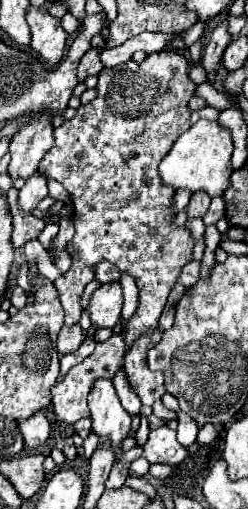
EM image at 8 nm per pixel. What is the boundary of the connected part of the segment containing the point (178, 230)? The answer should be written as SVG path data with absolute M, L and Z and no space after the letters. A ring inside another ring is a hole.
M161 50L149 54L141 64L129 60L115 68L105 68L103 72L99 72L97 98L91 104L81 106L71 120L65 120L59 128L55 128L53 132L55 146L45 154L45 158L39 164L41 172L49 174L53 180L65 186L75 208L73 246L77 250L77 258L73 260L71 270L65 272L63 278L53 282L59 292L61 306L65 310L65 324L71 326L79 322L81 316L79 300L85 286L95 276L93 272L95 264L99 264L101 260L109 260L121 272L131 274L139 286L141 304L133 314L133 318L127 322L127 328L123 332L127 350L133 346L135 340L139 340L143 334L159 326L159 316L163 312L171 288L177 284L183 266L193 260L195 240L191 238L191 230L187 226L173 224L175 190L163 186L157 170L159 162L167 156L175 140L191 128L189 122L191 112L187 108L187 102L195 94L195 84L189 80L187 72L189 64L185 56L173 50Z

